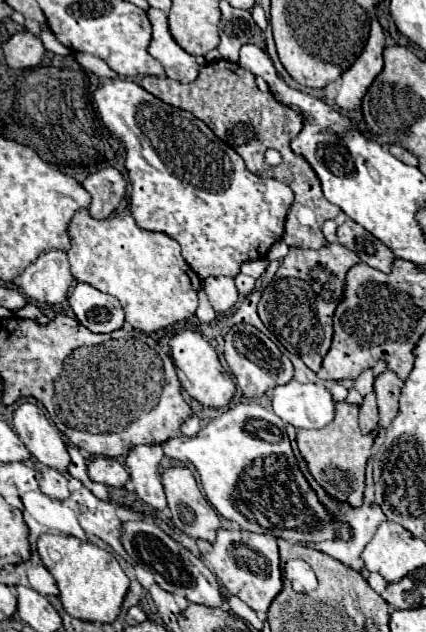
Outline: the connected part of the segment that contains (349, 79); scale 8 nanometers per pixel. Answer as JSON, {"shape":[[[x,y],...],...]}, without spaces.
{"shape":[[[372,19],[370,37],[366,41],[364,51],[354,61],[354,65],[342,73],[342,87],[334,99],[334,103],[342,111],[354,111],[360,107],[360,97],[364,89],[374,81],[374,77],[382,69],[382,51],[384,51],[384,31],[378,19]]]}

